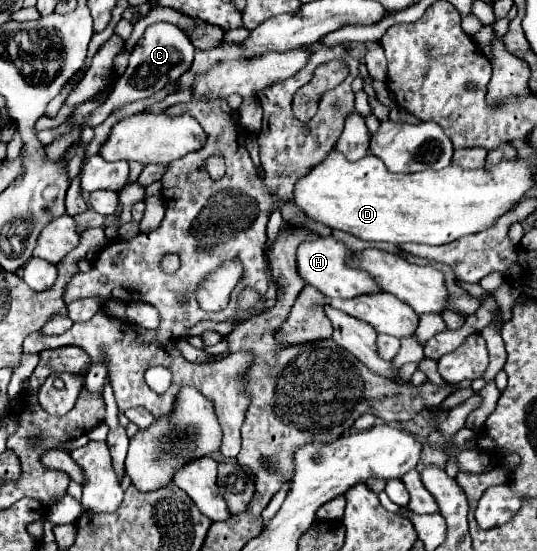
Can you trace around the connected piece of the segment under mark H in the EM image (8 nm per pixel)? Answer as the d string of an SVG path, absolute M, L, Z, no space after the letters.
M321 237L317 241L303 241L297 247L297 273L307 285L313 285L327 299L333 299L333 297L349 299L349 297L357 297L363 293L377 293L379 287L365 271L347 267L345 261L349 255L351 251L333 237Z

